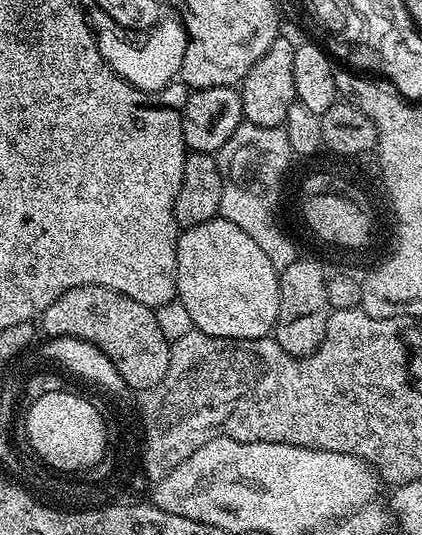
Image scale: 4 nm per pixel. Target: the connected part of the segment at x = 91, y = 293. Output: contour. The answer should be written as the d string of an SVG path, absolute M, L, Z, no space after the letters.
M98 285L70 289L44 310L38 327L51 338L80 338L96 346L137 393L157 387L168 372L172 349L170 340L158 329L155 310L117 291Z

